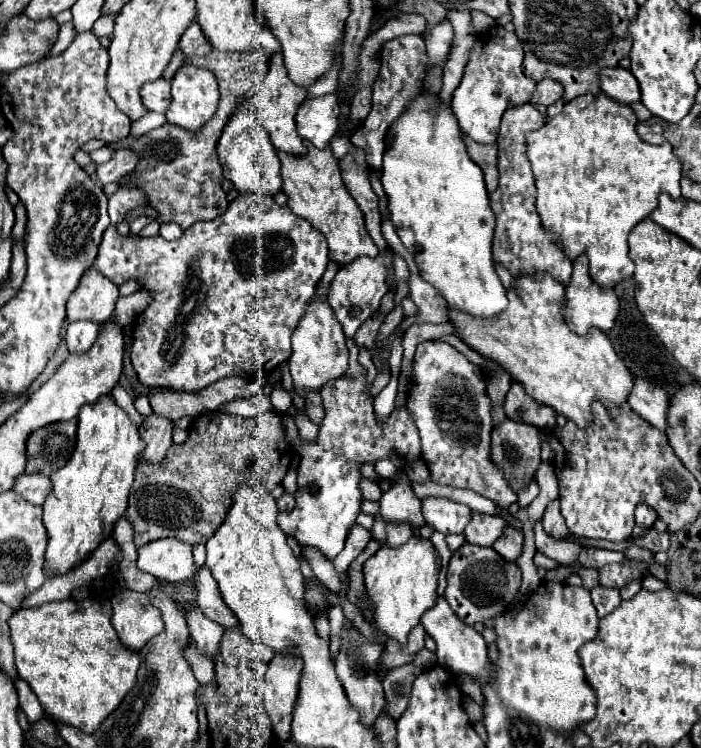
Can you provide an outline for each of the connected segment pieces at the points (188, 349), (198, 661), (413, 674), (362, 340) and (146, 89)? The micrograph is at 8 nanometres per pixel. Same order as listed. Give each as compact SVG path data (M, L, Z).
M124 185L120 187L114 195L108 197L108 213L110 213L110 227L106 229L100 249L98 249L98 257L94 261L96 269L106 275L110 281L122 283L128 277L138 277L140 283L154 291L154 301L148 305L148 309L138 317L136 321L136 329L134 329L134 343L130 349L130 359L132 359L132 367L140 379L142 385L150 385L150 387L170 387L174 391L200 391L212 383L216 383L222 377L232 377L238 375L241 377L252 377L259 379L263 372L263 367L268 361L268 357L278 357L278 363L286 361L292 353L290 349L290 335L298 325L298 319L304 313L306 303L310 301L310 297L316 291L318 281L322 279L326 265L328 265L328 245L326 239L322 237L322 233L318 233L316 229L310 229L310 223L298 215L294 215L288 207L280 207L276 205L276 201L272 201L270 197L262 197L262 195L240 195L236 197L228 209L212 219L212 221L198 221L194 223L190 229L184 231L184 237L178 241L166 241L164 237L148 237L148 239L130 239L130 237L122 237L116 231L116 223L124 220L124 216L128 211L132 211L134 207L148 207L148 197L144 189L138 189L136 185Z
M190 645L190 647L186 649L186 659L190 661L192 671L194 671L194 677L196 677L196 681L198 681L202 687L214 683L214 663L212 663L208 657L200 655L198 649L196 649L196 645Z
M402 665L396 669L390 669L390 673L382 679L384 685L384 693L386 693L386 711L398 719L406 705L408 705L408 697L410 697L410 687L412 681L420 675L420 671L414 665Z
M376 311L360 329L358 329L358 333L354 335L354 339L356 339L356 343L360 345L360 347L368 347L368 349L372 349L372 355L374 355L374 339L376 339L376 331L378 331L378 327L382 325L382 321L384 321L384 315L380 313L380 311Z
M158 79L154 83L146 83L140 89L140 95L142 95L142 103L148 111L166 113L166 107L170 107L170 81Z

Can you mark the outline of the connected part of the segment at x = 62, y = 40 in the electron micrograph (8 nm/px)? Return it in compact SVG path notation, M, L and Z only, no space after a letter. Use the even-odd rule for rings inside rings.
M71 22L61 25L56 43L54 43L54 47L52 47L48 56L59 55L62 53L73 41L75 36L76 32L74 31L74 27Z

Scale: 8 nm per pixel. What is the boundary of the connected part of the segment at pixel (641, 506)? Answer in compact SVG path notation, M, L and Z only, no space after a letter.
M638 503L636 505L636 523L644 525L644 527L652 527L654 521L656 521L654 509L650 509L650 505L646 505L646 503Z

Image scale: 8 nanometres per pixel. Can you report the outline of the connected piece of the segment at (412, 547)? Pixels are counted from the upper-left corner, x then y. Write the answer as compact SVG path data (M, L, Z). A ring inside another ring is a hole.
M418 533L398 549L386 549L382 545L366 563L364 563L364 583L368 595L374 599L376 625L388 633L398 643L406 645L408 633L420 623L420 617L430 609L438 595L438 575L440 575L440 557L430 539L422 539Z

